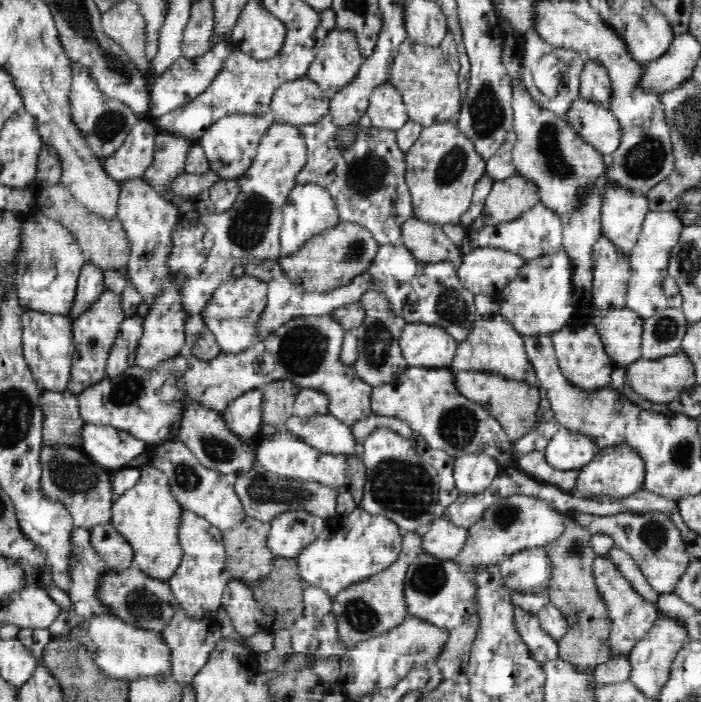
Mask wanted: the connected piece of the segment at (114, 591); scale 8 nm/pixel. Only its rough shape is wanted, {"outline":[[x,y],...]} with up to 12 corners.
{"outline":[[135,563],[109,570],[98,599],[124,622],[159,632],[179,608],[169,581]]}

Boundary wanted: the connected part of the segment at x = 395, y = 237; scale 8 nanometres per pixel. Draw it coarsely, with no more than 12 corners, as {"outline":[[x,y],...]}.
{"outline":[[330,111],[298,127],[297,185],[328,190],[340,220],[400,245],[413,217],[388,128],[340,141]]}

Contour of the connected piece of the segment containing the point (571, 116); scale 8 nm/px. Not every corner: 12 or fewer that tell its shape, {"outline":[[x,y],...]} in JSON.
{"outline":[[574,99],[564,120],[602,156],[620,125],[602,105]]}

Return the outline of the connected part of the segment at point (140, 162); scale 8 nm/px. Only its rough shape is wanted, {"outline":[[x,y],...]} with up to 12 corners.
{"outline":[[146,119],[102,161],[116,182],[142,178],[160,131]]}

